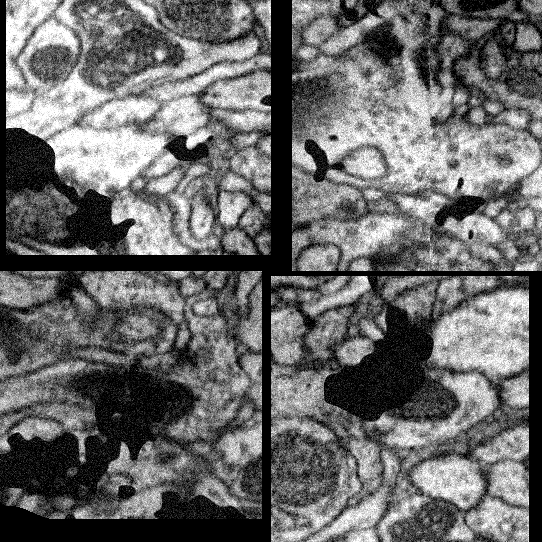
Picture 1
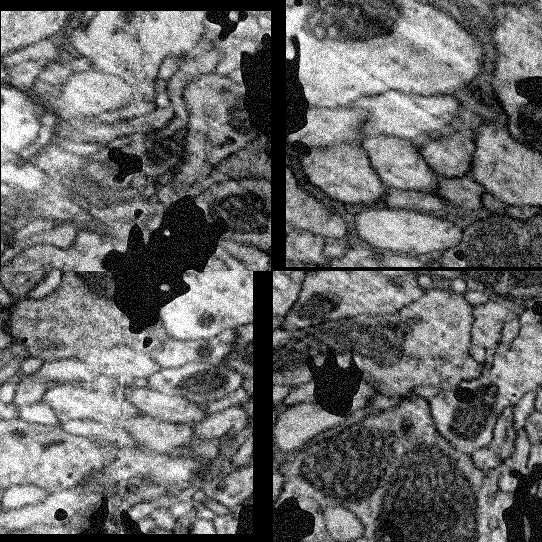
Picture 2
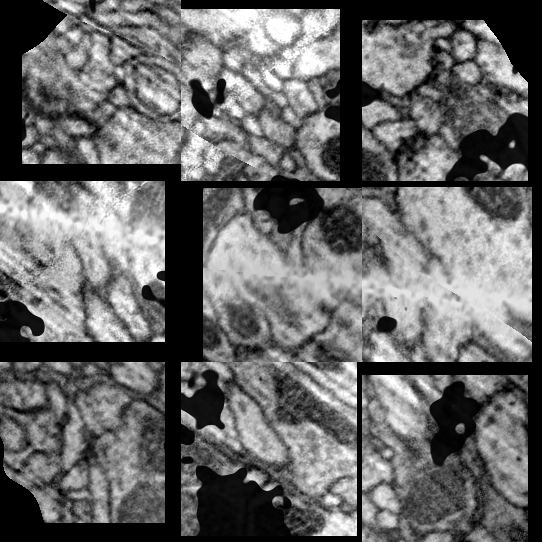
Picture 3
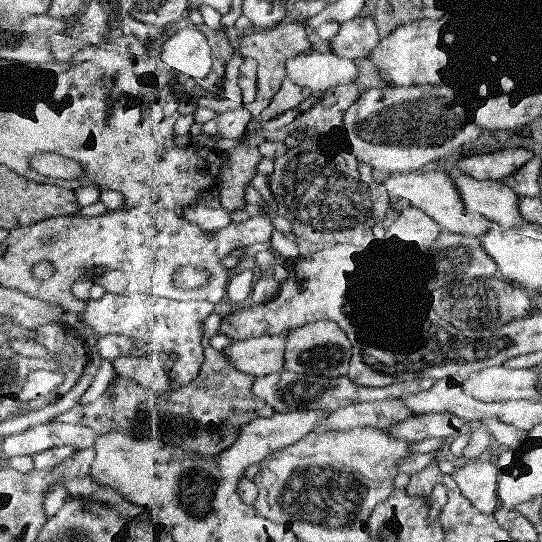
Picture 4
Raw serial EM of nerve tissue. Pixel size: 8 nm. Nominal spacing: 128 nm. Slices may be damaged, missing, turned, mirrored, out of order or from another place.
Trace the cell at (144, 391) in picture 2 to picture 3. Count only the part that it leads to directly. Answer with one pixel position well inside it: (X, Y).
(120, 297)

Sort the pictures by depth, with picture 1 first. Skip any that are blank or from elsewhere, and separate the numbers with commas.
1, 4, 3, 2

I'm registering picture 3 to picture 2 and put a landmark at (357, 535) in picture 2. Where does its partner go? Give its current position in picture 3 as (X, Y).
(115, 487)

